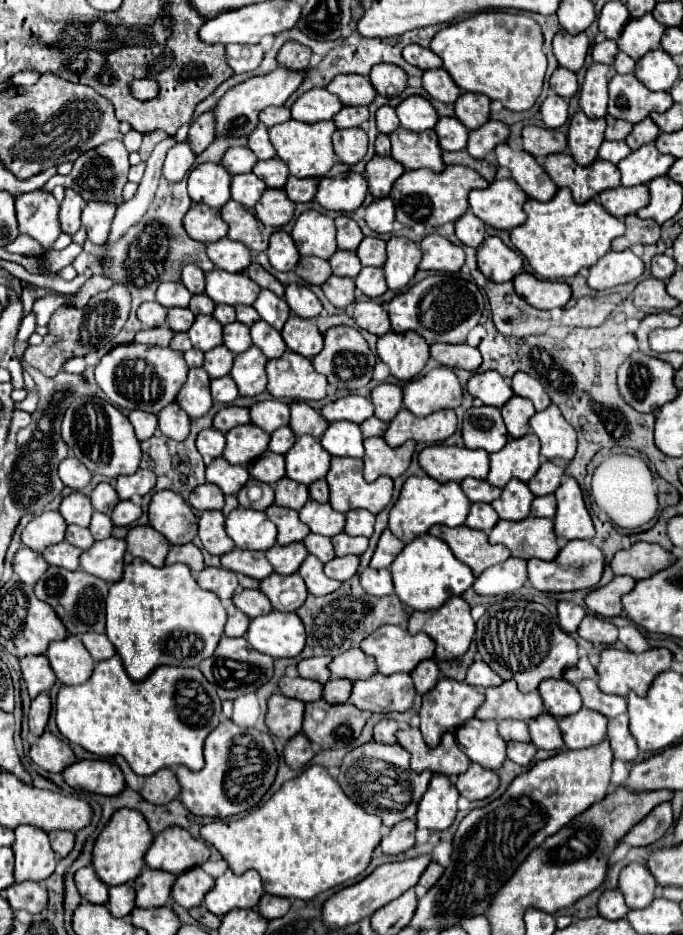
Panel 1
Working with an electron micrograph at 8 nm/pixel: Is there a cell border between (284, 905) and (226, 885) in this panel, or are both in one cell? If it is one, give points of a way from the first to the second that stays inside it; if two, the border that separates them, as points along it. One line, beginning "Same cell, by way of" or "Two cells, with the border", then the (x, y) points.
Two cells, with the border (255, 908), (258, 906), (258, 903), (261, 901), (261, 898), (265, 895), (265, 893)

